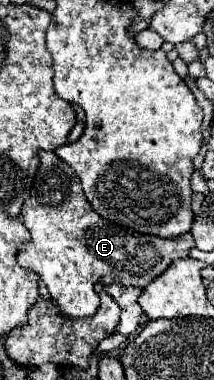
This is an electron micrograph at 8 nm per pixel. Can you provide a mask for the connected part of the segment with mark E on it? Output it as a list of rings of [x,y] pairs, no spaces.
[[[40,152],[40,168],[32,186],[32,196],[22,206],[22,218],[24,226],[30,230],[32,240],[24,244],[18,252],[18,264],[36,272],[40,280],[46,284],[50,298],[58,304],[60,312],[66,318],[84,318],[92,316],[98,310],[100,298],[94,290],[96,284],[124,284],[124,286],[136,286],[146,288],[154,278],[158,278],[174,260],[186,258],[188,252],[194,248],[194,240],[190,234],[184,234],[180,238],[156,238],[146,234],[136,234],[128,228],[122,228],[102,216],[98,216],[90,202],[84,196],[84,190],[80,186],[80,178],[76,172],[62,162],[54,152]]]

